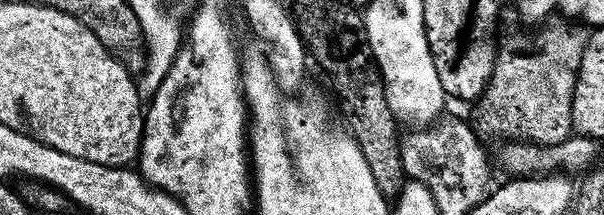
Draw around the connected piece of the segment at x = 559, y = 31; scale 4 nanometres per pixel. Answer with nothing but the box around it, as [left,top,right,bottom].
[476,25,585,145]

